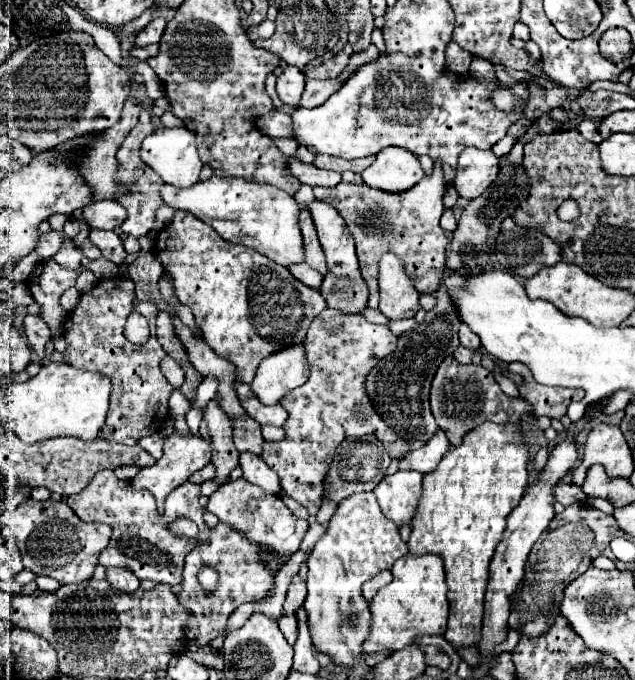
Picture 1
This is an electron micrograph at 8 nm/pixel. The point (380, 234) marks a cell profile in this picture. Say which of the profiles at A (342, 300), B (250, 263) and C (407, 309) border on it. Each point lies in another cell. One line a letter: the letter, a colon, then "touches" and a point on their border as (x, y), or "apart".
A: touches (354, 245)
B: apart
C: touches (403, 268)

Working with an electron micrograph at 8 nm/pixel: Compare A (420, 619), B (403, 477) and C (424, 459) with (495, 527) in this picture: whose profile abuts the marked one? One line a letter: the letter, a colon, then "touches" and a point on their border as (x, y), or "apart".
A: touches (444, 579)
B: touches (419, 500)
C: touches (439, 462)

